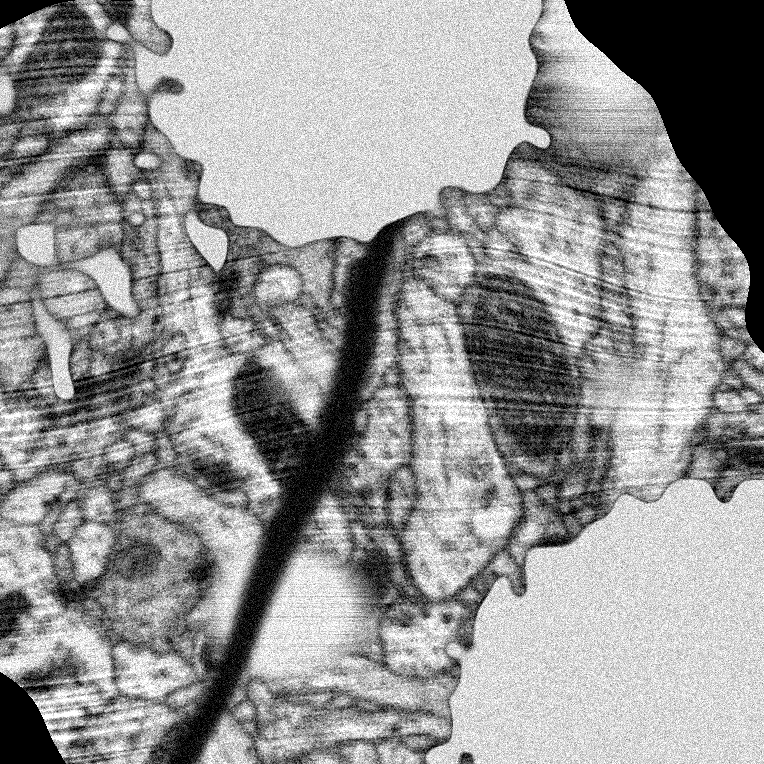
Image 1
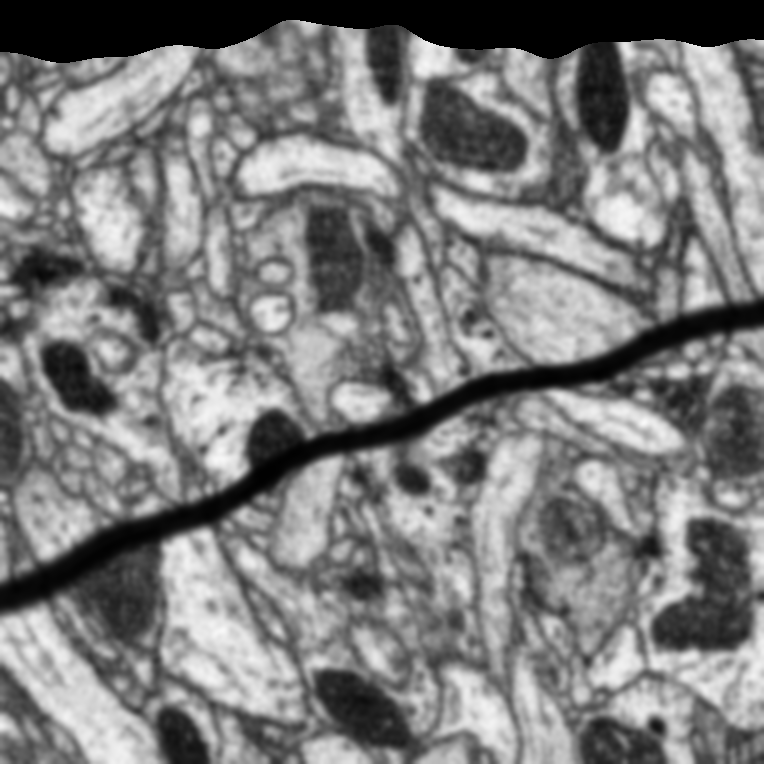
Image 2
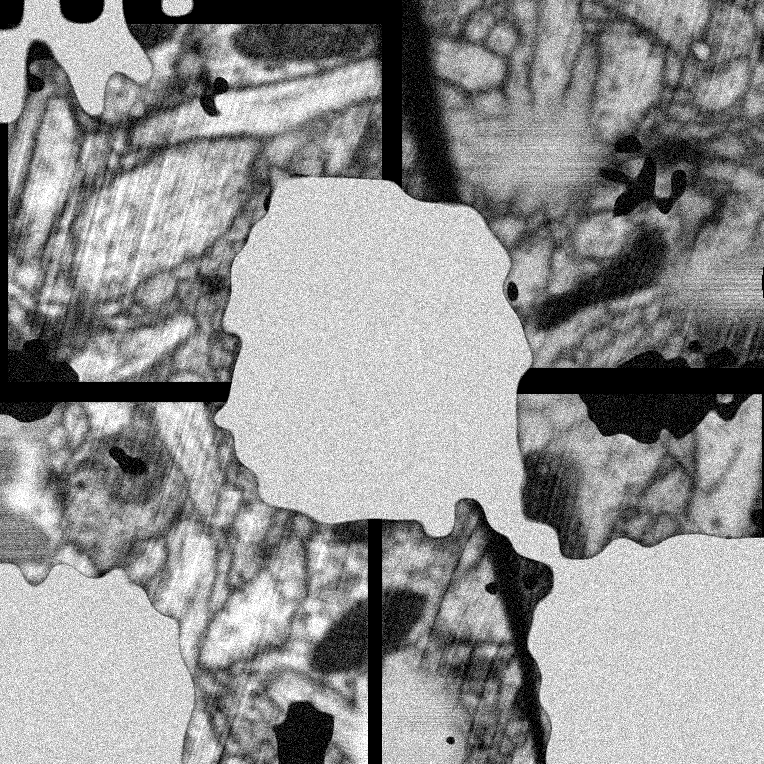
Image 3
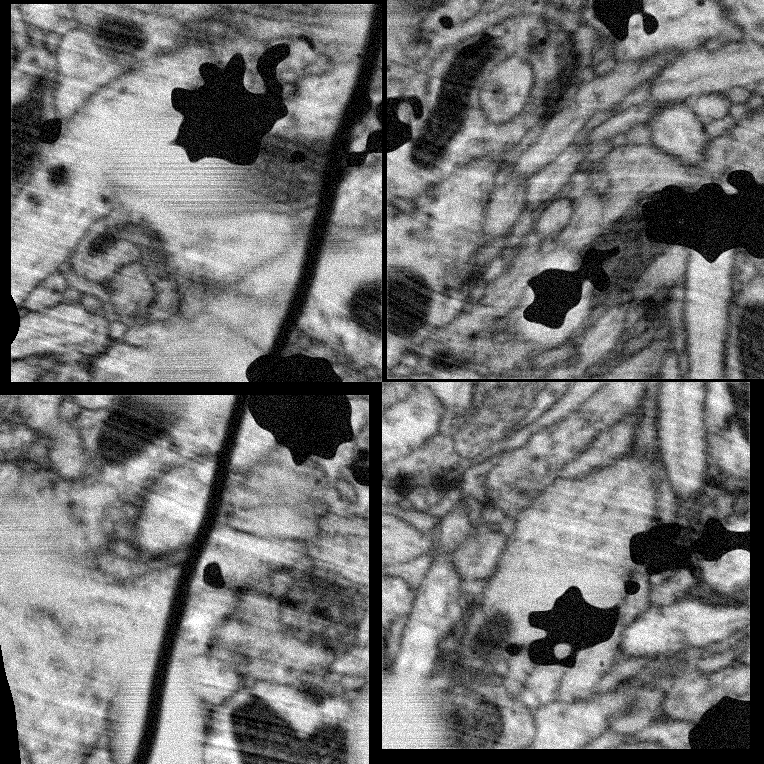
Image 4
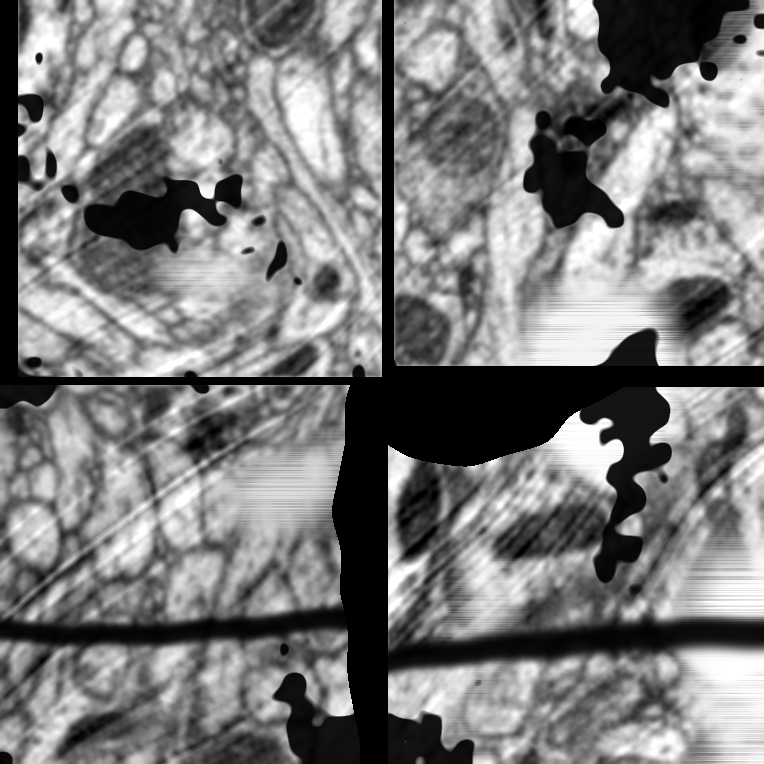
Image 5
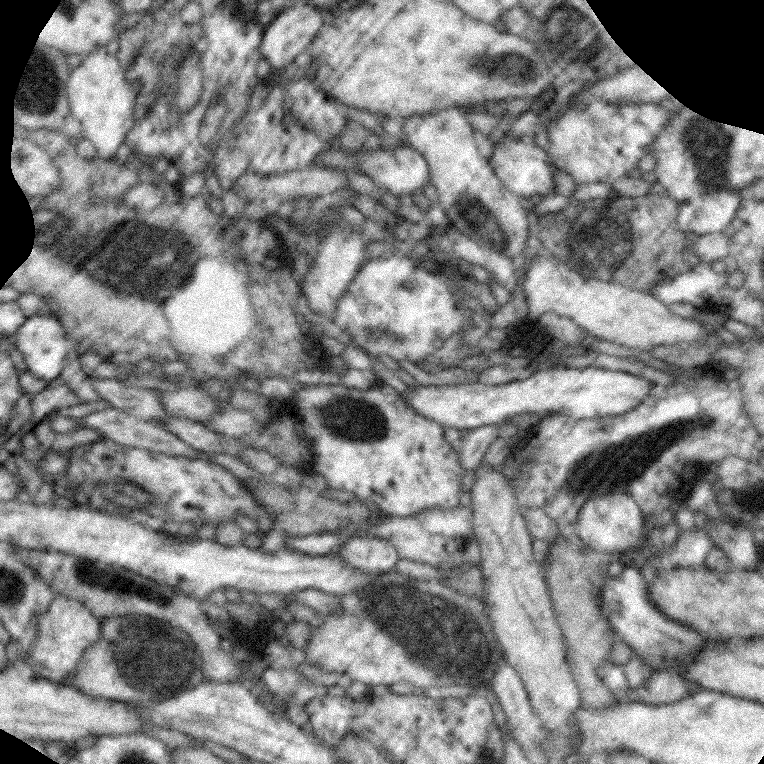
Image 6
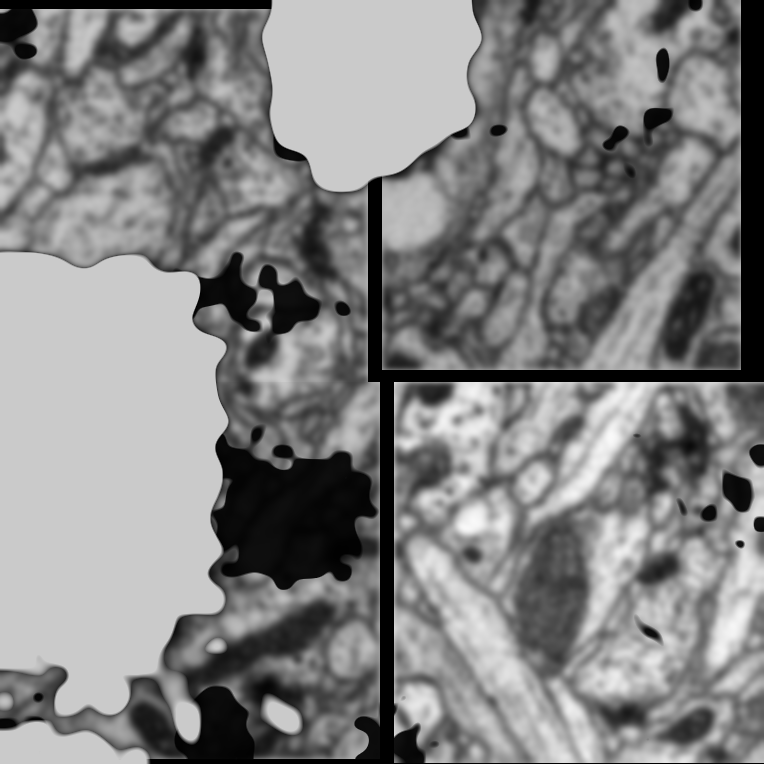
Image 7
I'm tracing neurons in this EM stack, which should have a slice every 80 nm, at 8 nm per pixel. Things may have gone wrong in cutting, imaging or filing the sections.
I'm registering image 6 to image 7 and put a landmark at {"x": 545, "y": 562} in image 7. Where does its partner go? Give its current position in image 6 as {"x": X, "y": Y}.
{"x": 426, "y": 607}

